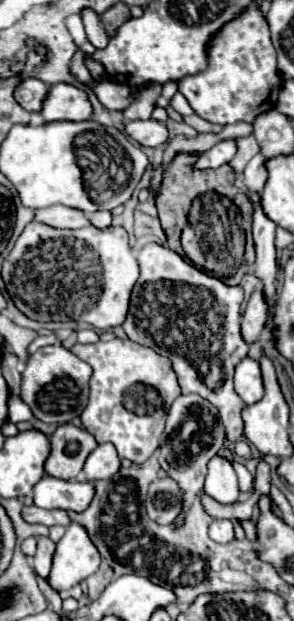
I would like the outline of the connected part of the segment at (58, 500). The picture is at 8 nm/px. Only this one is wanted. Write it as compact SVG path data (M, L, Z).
M45 475L33 487L33 501L43 509L65 509L65 511L83 511L93 499L93 485L81 481L65 481L51 475Z

